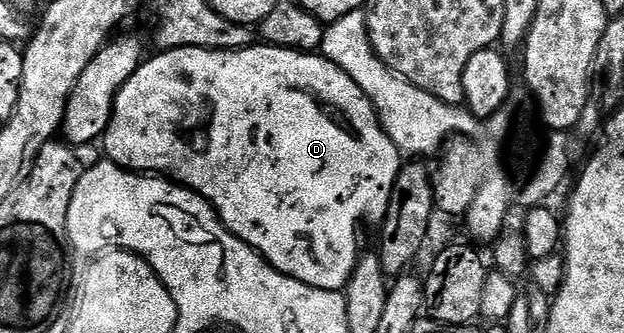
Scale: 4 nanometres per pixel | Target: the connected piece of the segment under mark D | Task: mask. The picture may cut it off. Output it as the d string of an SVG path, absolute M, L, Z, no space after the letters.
M254 43L247 49L231 51L183 47L167 49L156 55L158 57L150 56L142 61L135 75L131 75L131 79L127 79L127 83L117 92L113 117L105 128L104 156L123 169L142 175L160 175L192 189L216 209L221 222L229 228L233 236L250 245L279 272L316 289L344 290L352 279L359 260L357 228L364 217L369 221L377 221L376 223L384 222L389 210L391 191L403 164L403 155L383 131L380 121L377 120L377 110L369 102L369 96L334 61L328 61L324 55L298 53L296 49L280 49L274 45Z

